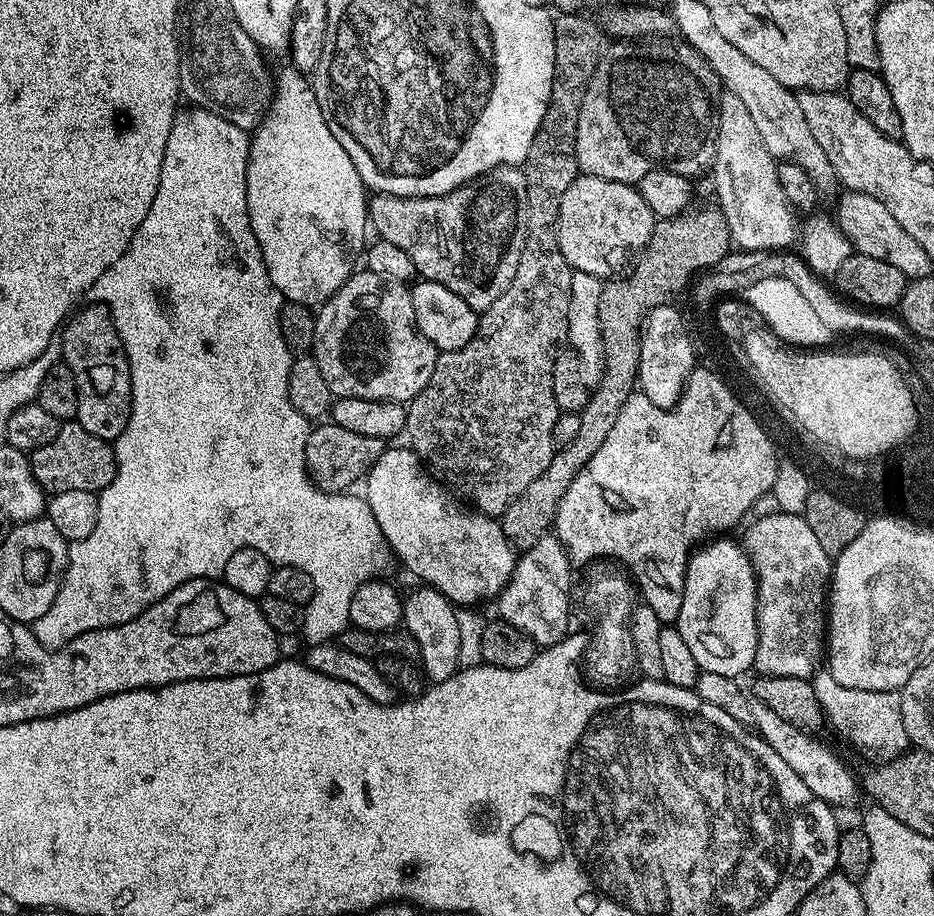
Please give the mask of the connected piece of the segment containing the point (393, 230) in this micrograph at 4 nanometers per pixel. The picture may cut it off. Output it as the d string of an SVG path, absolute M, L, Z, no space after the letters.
M511 164L491 168L470 183L441 196L391 196L377 192L369 199L368 219L371 227L380 231L377 232L379 239L394 242L394 246L399 246L406 250L406 254L410 254L410 262L414 262L417 273L423 279L454 290L454 294L458 294L458 298L462 298L466 306L479 314L498 302L502 294L506 294L506 286L514 282L518 258L522 258L528 221L524 169Z

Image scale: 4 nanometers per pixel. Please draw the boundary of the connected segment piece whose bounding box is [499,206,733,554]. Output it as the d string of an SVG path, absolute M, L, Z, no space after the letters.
M718 206L712 208L689 207L679 216L657 219L650 242L631 265L623 278L612 278L604 284L602 299L598 302L598 326L602 330L604 347L604 373L596 387L591 389L586 406L581 410L582 426L570 446L552 454L550 466L499 517L500 528L506 534L517 553L529 552L542 537L549 535L556 523L558 508L570 482L594 458L594 454L606 442L622 406L633 396L640 371L640 329L650 310L675 301L675 296L693 283L696 268L712 270L724 260L728 248L733 247L732 235L726 226L726 218Z

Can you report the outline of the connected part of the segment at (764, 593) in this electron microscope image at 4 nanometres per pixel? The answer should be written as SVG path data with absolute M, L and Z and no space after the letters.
M779 511L766 518L755 518L751 523L744 532L742 547L756 572L758 650L755 671L762 676L808 680L815 677L826 656L826 601L830 595L833 557L822 550L803 515Z

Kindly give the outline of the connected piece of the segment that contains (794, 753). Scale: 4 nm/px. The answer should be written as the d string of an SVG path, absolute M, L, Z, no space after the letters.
M753 703L752 724L755 731L765 740L766 743L785 760L786 766L806 782L806 786L815 796L822 798L827 804L833 806L848 806L853 803L858 792L858 776L855 776L850 769L844 765L844 760L828 744L815 740L815 735L809 734L803 728L795 728L790 722L778 718L774 710L770 710L764 704Z

